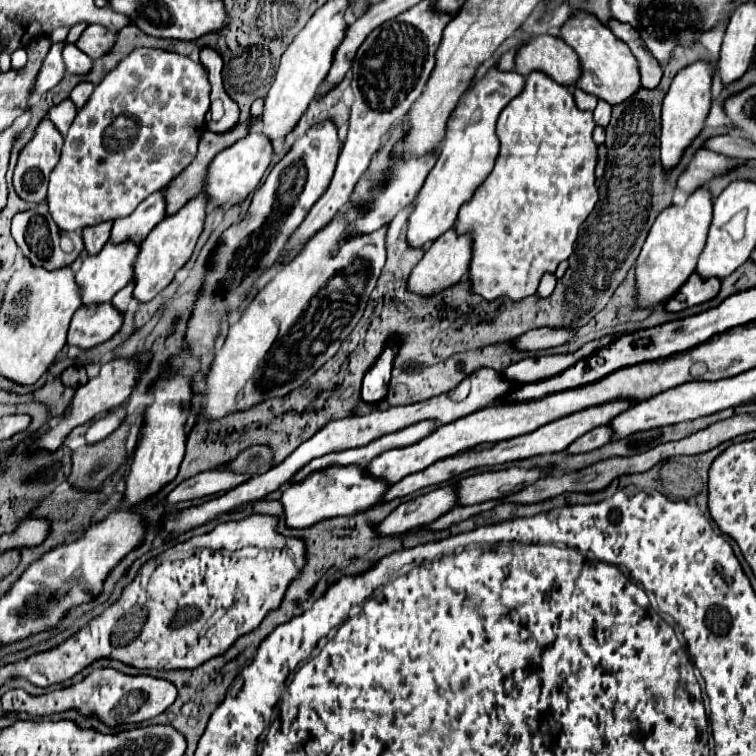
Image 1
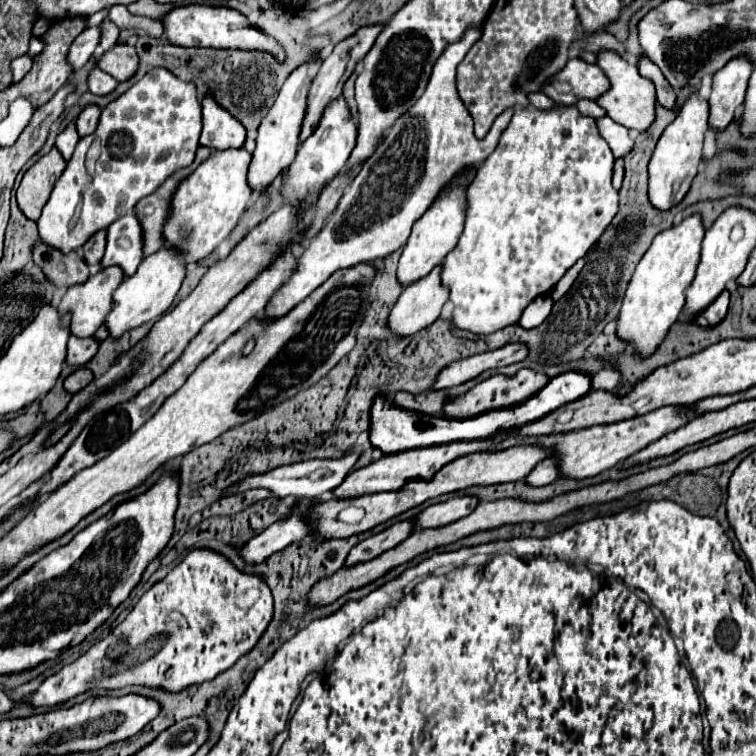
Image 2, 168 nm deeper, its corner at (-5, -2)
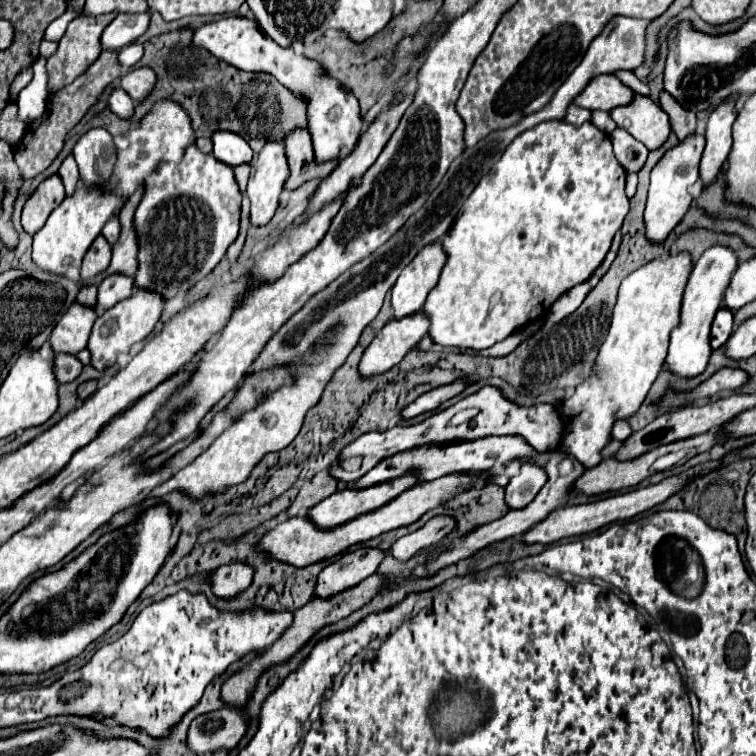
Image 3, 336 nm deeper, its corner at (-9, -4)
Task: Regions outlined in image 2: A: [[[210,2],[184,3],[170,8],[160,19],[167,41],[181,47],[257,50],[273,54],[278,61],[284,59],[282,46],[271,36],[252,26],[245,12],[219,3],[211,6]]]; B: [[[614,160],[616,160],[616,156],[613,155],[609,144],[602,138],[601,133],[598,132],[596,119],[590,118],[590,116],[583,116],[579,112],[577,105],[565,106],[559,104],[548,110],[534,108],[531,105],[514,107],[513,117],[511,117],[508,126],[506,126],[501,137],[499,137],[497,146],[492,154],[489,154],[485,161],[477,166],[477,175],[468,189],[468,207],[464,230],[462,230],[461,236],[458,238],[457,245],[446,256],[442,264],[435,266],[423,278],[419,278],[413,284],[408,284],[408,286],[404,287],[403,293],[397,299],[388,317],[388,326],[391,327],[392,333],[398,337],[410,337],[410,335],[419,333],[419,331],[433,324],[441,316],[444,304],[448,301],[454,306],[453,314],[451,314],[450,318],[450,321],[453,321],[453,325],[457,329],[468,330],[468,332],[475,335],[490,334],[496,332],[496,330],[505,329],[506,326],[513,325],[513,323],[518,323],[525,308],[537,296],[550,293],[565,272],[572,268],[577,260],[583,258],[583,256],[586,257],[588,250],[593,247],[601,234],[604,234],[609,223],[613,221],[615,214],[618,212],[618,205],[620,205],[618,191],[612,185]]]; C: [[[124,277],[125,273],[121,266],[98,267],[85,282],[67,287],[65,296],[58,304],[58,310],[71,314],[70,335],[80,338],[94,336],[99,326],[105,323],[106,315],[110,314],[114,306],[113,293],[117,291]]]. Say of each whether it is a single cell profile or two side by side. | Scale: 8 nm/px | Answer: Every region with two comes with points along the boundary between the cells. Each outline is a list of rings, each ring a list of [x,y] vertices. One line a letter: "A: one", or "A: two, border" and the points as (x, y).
A: one
B: two, border (442, 264), (440, 280), (449, 291), (448, 300)
C: one

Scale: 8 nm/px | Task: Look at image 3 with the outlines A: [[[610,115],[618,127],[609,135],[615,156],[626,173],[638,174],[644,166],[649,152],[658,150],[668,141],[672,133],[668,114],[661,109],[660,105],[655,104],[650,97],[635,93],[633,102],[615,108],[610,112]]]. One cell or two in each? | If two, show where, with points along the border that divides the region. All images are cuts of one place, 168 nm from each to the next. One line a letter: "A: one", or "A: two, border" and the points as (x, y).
A: two, border (618, 127), (628, 131), (650, 150)

